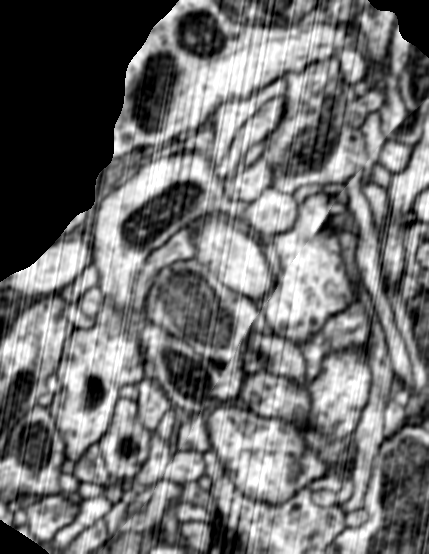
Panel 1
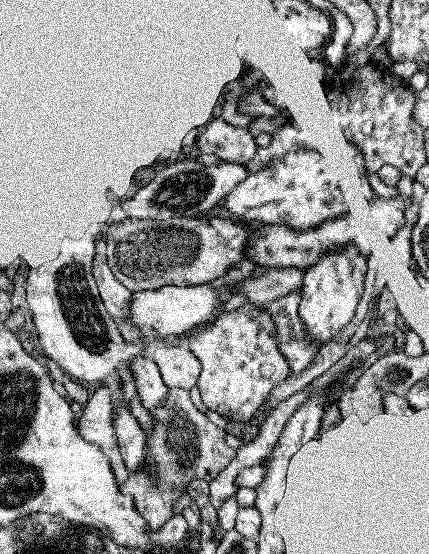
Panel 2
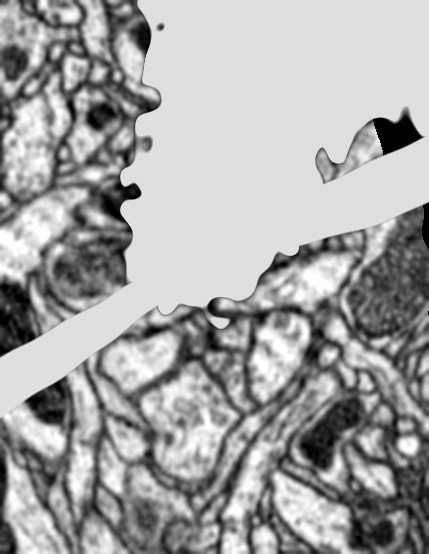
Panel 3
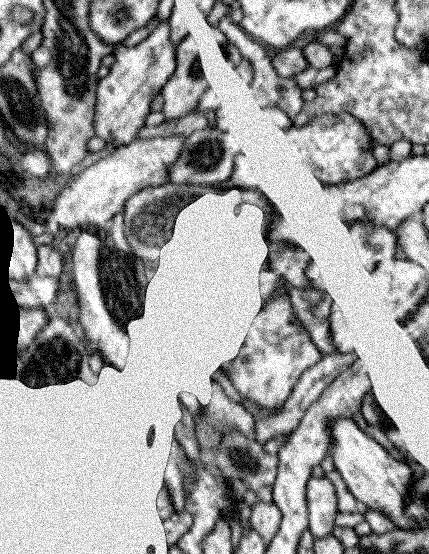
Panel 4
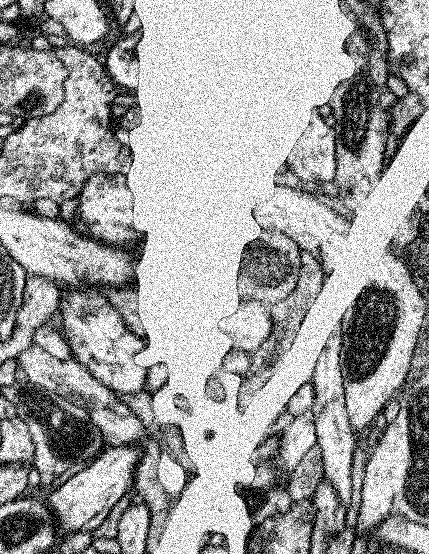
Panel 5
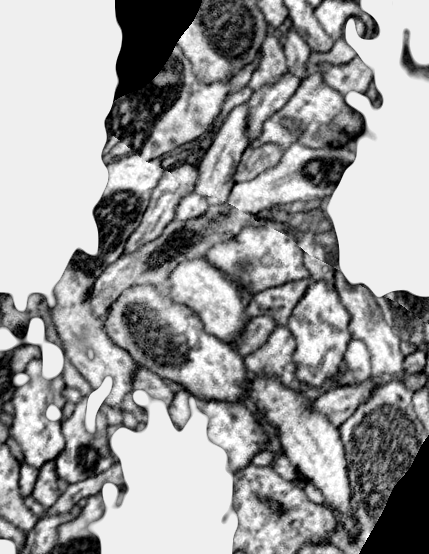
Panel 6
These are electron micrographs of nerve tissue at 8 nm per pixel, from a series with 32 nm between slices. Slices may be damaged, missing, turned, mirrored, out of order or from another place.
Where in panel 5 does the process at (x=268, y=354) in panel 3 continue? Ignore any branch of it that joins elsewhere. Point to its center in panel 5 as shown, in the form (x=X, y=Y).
(x=104, y=348)

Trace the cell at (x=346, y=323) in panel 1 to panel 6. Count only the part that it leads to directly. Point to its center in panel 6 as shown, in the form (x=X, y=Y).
(x=277, y=303)

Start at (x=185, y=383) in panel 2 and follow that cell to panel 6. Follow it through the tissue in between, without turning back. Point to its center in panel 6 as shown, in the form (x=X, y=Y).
(x=193, y=205)

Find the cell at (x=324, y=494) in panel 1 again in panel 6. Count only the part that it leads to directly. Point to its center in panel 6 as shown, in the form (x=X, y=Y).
(x=281, y=465)

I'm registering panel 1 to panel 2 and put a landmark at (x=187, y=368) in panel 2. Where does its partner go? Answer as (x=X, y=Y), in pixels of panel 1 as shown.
(x=281, y=214)

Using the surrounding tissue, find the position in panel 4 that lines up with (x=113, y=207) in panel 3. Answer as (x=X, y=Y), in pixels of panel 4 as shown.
(x=191, y=162)

